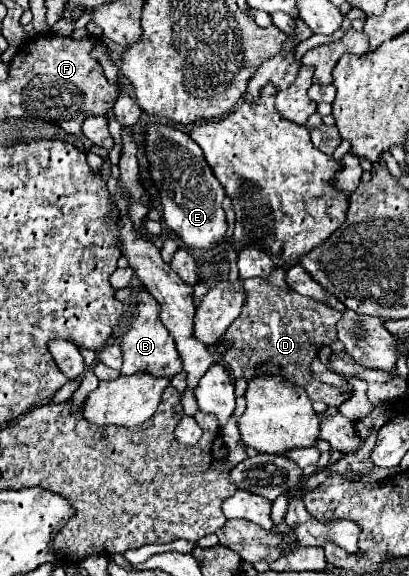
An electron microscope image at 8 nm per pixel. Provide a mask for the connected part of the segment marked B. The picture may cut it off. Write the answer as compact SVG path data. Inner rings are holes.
M141 286L139 292L139 300L137 300L137 308L133 314L133 322L127 330L127 334L121 340L121 352L123 352L123 368L121 374L133 374L135 370L145 370L153 376L165 376L165 378L173 378L177 372L183 370L183 362L181 356L175 348L175 340L169 334L169 330L163 326L161 318L159 318L161 306L159 302Z

